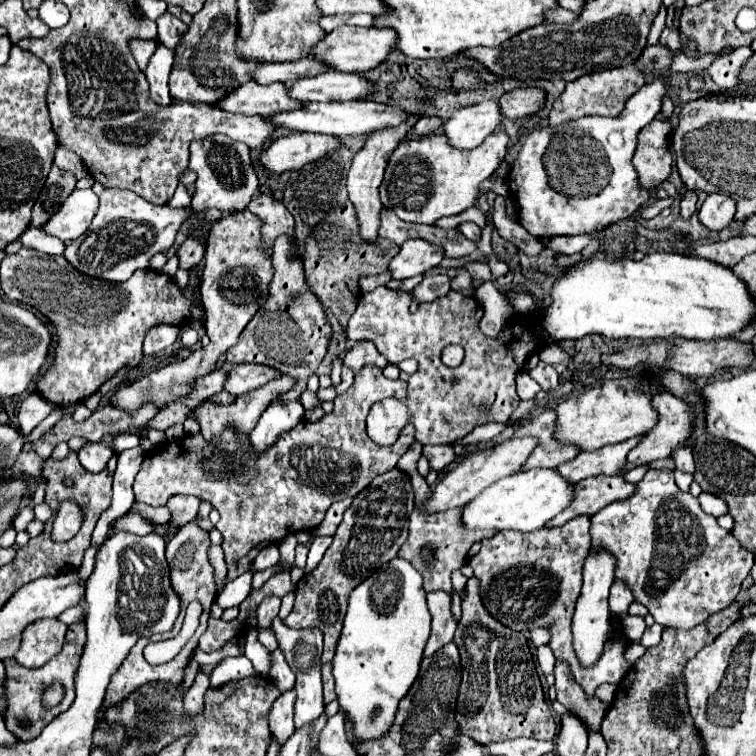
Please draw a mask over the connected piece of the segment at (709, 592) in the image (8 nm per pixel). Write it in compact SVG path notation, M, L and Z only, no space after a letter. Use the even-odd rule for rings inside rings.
M648 470L646 476L636 484L636 494L626 500L616 500L596 512L592 518L592 544L596 548L606 548L616 556L616 578L628 582L634 598L644 604L654 620L670 628L692 628L706 622L710 614L724 610L740 592L742 580L750 574L754 564L754 554L738 546L736 538L718 526L716 518L706 514L698 498L690 492L682 492L670 470Z

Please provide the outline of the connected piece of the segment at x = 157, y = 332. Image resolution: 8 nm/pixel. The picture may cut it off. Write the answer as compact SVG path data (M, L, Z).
M160 324L160 326L154 326L149 330L144 338L144 344L142 344L142 354L148 358L148 356L155 356L164 348L172 346L178 338L178 326L168 326L168 324Z

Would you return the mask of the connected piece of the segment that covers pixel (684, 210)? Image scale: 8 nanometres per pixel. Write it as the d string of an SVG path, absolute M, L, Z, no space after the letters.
M686 190L686 194L684 194L682 200L680 200L680 216L682 216L684 220L688 220L688 218L694 214L694 210L696 210L696 200L698 200L696 192L694 192L694 190Z

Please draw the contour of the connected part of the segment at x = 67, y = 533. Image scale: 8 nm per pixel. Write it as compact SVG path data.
M67 500L60 504L54 518L54 526L52 526L52 540L54 542L66 542L70 538L74 538L74 534L78 534L80 526L82 526L82 508L78 506L78 502Z

